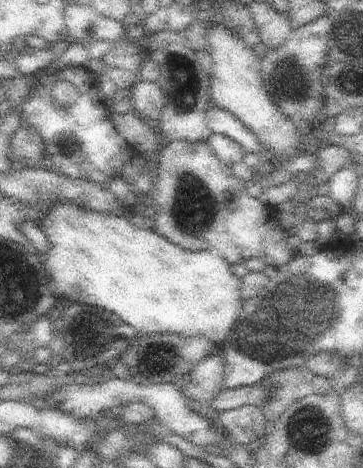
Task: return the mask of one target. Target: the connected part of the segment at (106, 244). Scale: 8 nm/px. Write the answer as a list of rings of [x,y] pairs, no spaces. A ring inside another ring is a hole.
[[[65,203],[65,205],[55,205],[51,211],[43,213],[41,211],[41,231],[45,233],[47,237],[47,243],[49,243],[49,249],[47,253],[43,255],[43,263],[45,263],[45,269],[49,273],[49,281],[55,289],[55,293],[61,293],[63,295],[63,301],[65,303],[81,303],[81,305],[89,305],[89,307],[99,307],[99,309],[105,309],[105,311],[111,311],[115,315],[119,315],[119,319],[123,319],[127,325],[131,325],[137,335],[149,335],[149,333],[171,333],[171,335],[183,335],[183,337],[205,337],[207,341],[211,341],[213,345],[221,345],[223,341],[229,339],[229,335],[233,333],[233,329],[237,327],[237,321],[241,321],[241,313],[243,313],[243,297],[241,297],[241,277],[237,277],[233,271],[231,271],[231,263],[223,259],[221,253],[217,251],[187,251],[183,247],[177,247],[175,243],[167,241],[165,237],[161,237],[157,231],[151,231],[151,229],[143,229],[143,227],[137,227],[133,223],[129,223],[129,217],[121,217],[121,213],[97,213],[97,211],[81,211],[77,205],[73,203]]]

